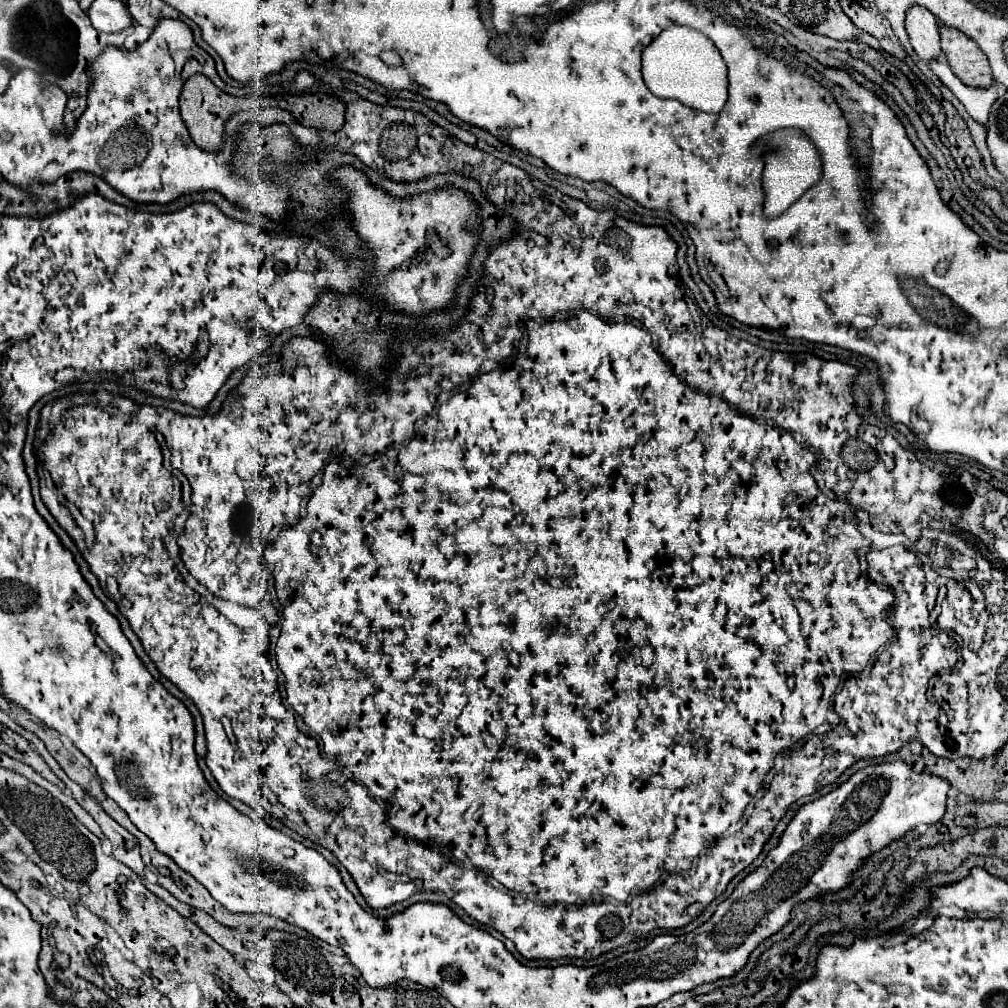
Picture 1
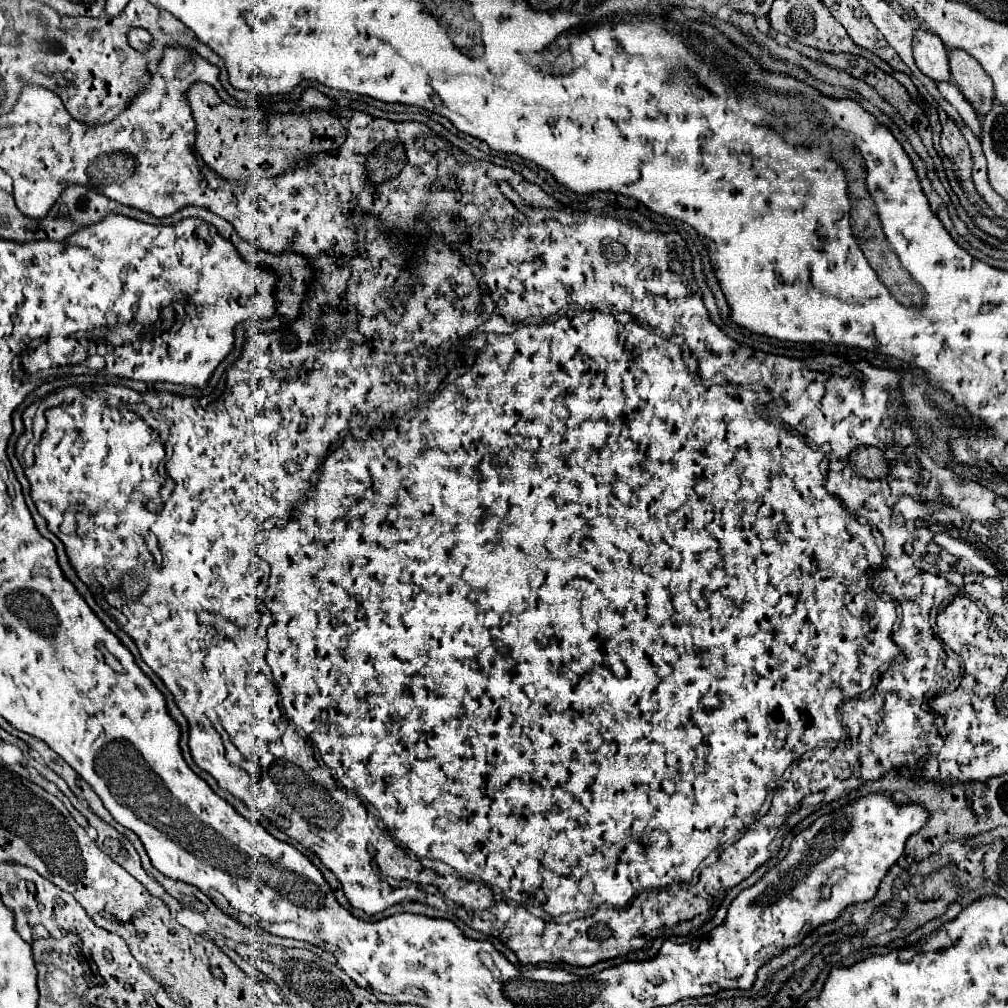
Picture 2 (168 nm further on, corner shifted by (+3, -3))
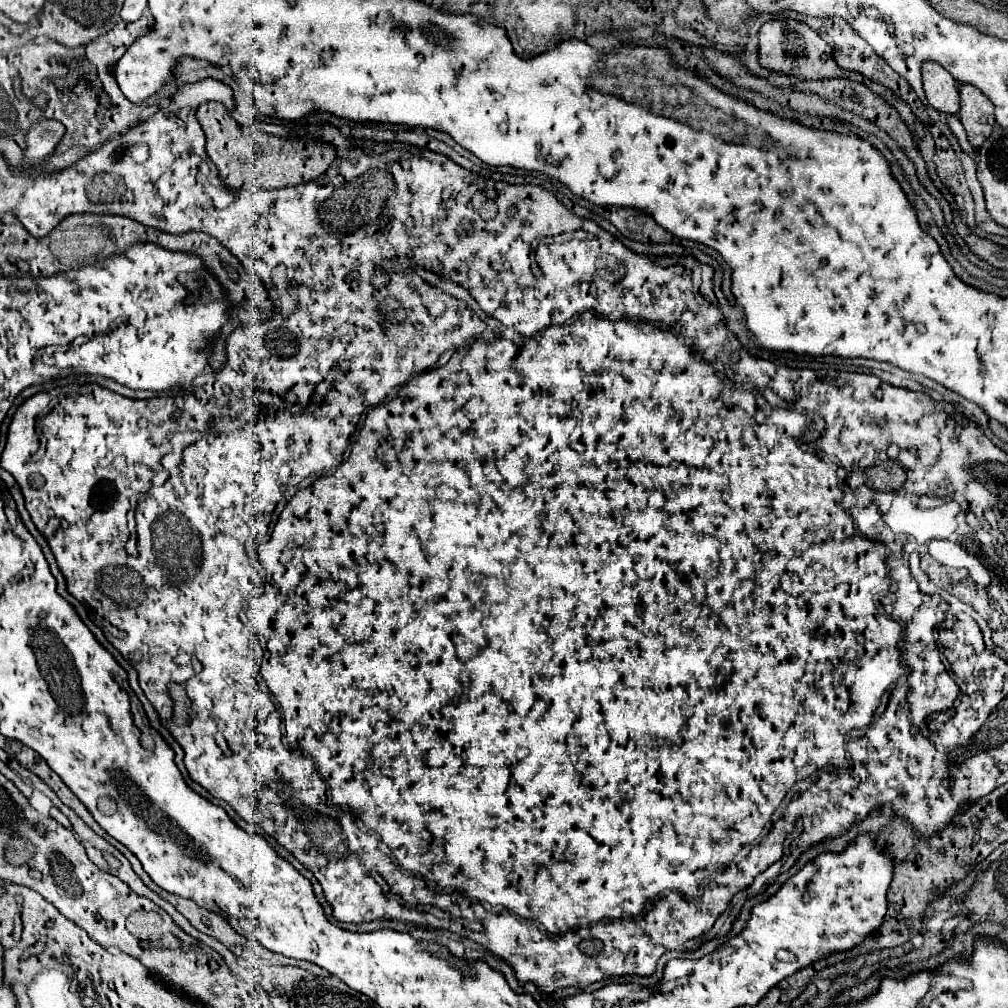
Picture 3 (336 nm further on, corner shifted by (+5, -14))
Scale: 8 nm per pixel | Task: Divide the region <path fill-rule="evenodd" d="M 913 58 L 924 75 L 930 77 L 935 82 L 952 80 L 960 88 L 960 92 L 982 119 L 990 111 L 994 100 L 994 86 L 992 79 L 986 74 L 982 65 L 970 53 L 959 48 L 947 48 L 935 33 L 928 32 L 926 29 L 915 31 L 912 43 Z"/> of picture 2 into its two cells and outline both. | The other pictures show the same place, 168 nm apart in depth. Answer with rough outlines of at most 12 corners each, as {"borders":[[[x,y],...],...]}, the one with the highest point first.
{"borders":[[[917,30],[914,61],[935,82],[951,80],[947,47],[940,37]],[[947,48],[951,80],[982,119],[992,79],[970,53]]]}

